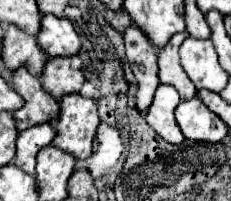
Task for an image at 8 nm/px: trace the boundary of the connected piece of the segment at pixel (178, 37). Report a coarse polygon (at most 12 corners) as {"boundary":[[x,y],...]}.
{"boundary":[[187,32],[175,34],[159,50],[159,80],[177,88],[181,100],[195,86],[179,64],[179,46]]}

